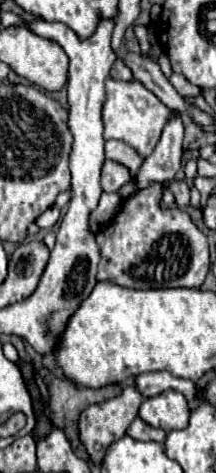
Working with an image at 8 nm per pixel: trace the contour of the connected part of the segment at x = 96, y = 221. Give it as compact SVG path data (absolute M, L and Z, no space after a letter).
M102 192L99 207L91 213L91 221L89 221L91 229L93 229L93 231L99 231L99 227L101 227L105 221L109 223L109 221L117 215L122 201L123 199L119 193Z

